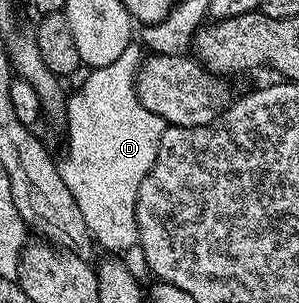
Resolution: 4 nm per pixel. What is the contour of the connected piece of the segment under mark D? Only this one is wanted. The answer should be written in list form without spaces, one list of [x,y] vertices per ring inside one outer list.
[[[130,43],[123,55],[115,63],[110,63],[102,69],[94,69],[89,73],[90,77],[78,87],[74,93],[70,92],[67,97],[67,104],[63,114],[63,122],[65,121],[65,158],[60,158],[59,168],[61,170],[61,178],[63,183],[67,183],[67,191],[71,191],[71,195],[75,195],[75,203],[79,203],[79,211],[83,211],[85,222],[89,228],[90,234],[98,246],[101,245],[105,249],[110,249],[110,254],[117,255],[120,249],[129,249],[138,244],[137,240],[137,216],[135,215],[135,207],[137,206],[137,192],[139,191],[139,183],[143,183],[143,179],[147,175],[147,171],[151,171],[151,167],[155,163],[155,155],[159,151],[159,139],[163,139],[163,131],[167,128],[165,121],[159,115],[155,115],[151,111],[147,111],[147,107],[143,107],[143,103],[139,103],[139,95],[137,94],[137,69],[141,66],[143,60],[143,49],[140,44]]]

